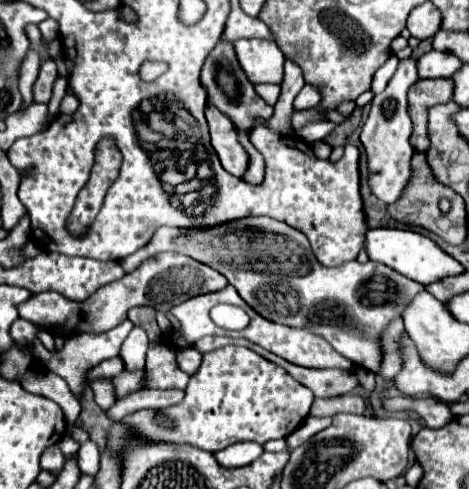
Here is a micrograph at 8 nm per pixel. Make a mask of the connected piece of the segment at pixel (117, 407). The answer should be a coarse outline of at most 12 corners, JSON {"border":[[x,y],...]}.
{"border":[[140,388],[118,398],[106,416],[122,420],[142,408],[182,402],[182,390]]}

